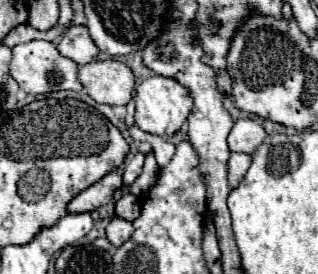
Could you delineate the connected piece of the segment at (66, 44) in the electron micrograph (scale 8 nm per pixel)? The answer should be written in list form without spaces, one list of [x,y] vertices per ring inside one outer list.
[[[75,25],[69,31],[65,31],[57,49],[61,55],[73,59],[79,65],[89,63],[99,55],[97,45],[93,43],[93,39],[89,39],[89,31],[85,25]]]

